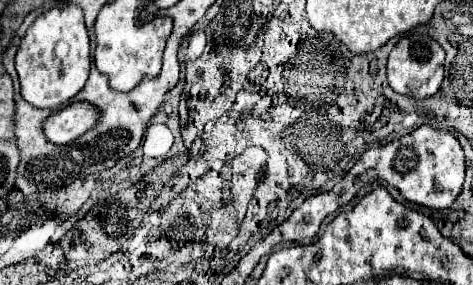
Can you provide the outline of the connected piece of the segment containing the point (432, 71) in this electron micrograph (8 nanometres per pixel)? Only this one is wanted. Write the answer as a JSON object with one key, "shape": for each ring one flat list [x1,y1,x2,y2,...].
{"shape":[[425,34,403,36,389,54,389,62,387,62,389,86,397,94,413,96,419,100,429,98,439,90,439,86,443,82,443,60,445,60,445,52,433,38,429,38]]}

